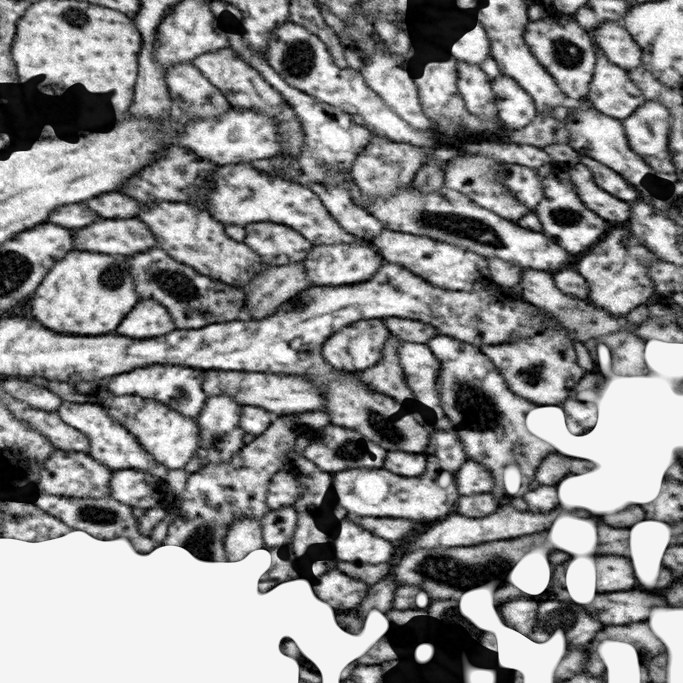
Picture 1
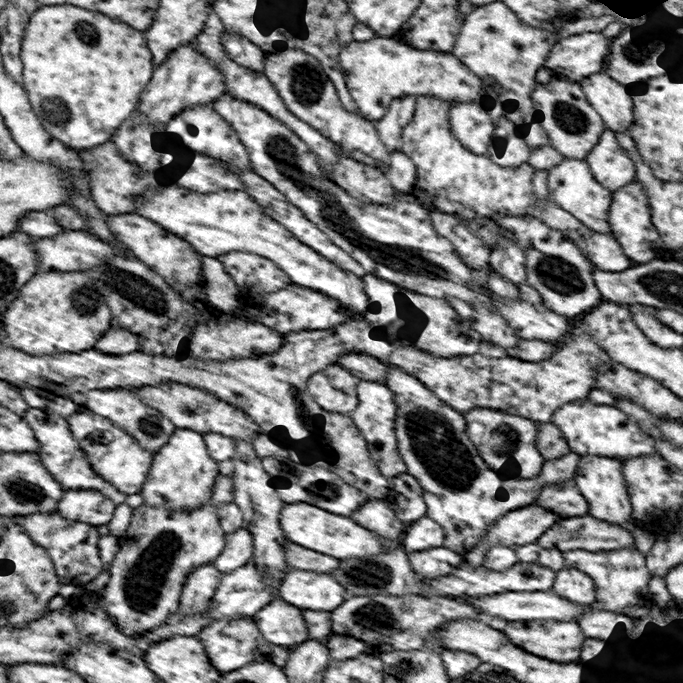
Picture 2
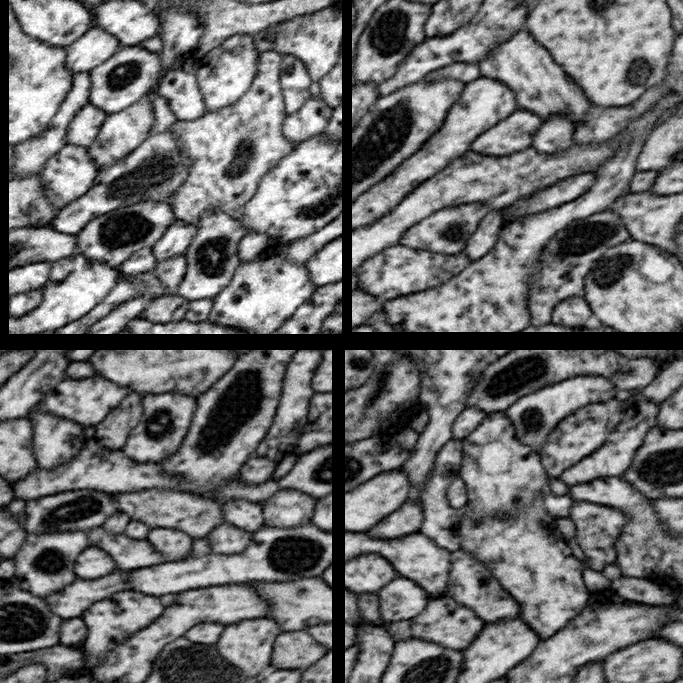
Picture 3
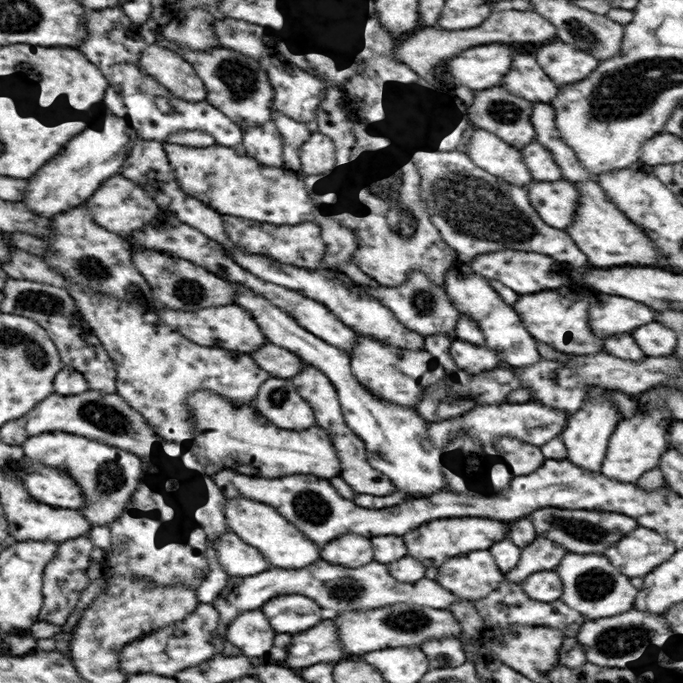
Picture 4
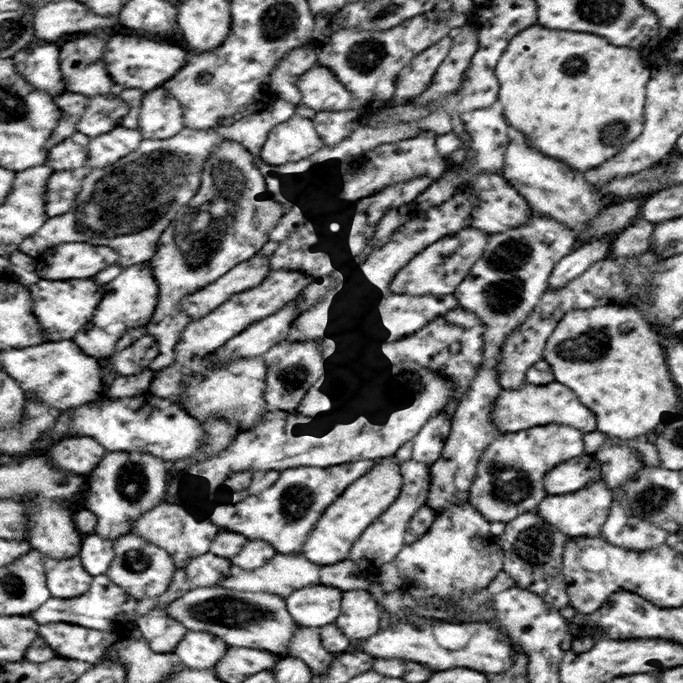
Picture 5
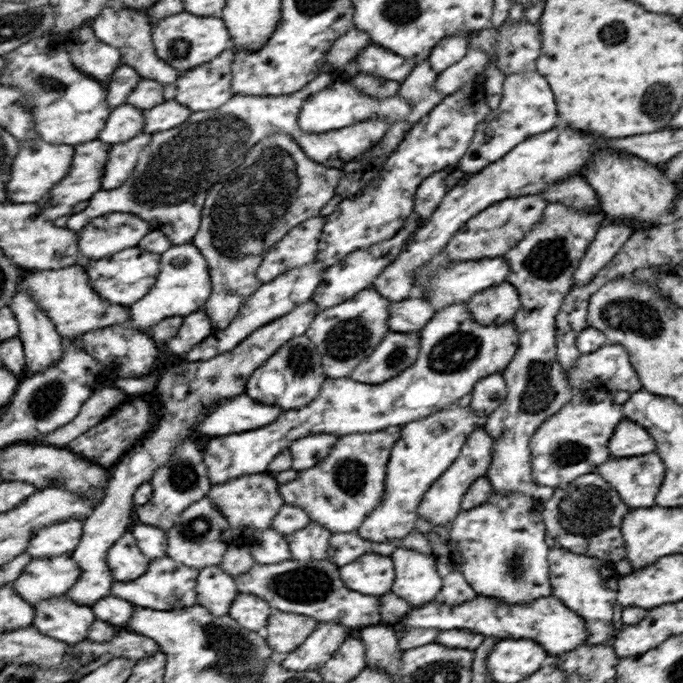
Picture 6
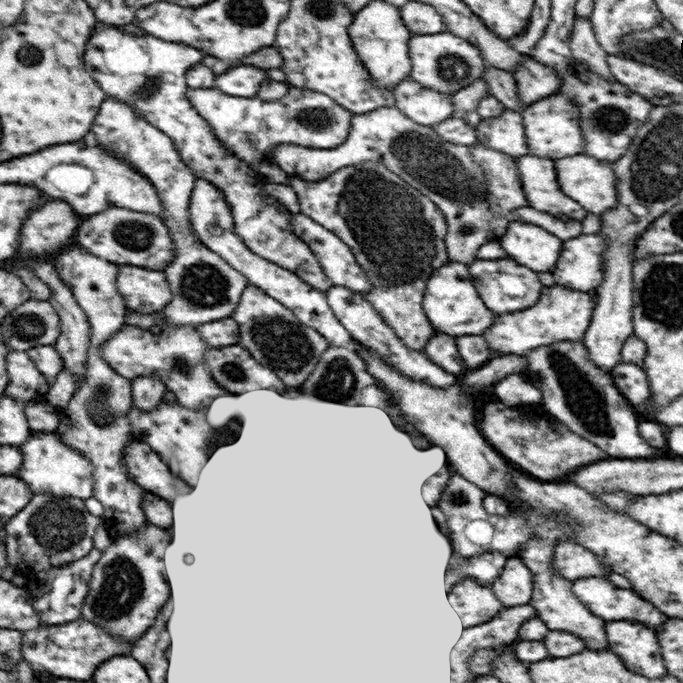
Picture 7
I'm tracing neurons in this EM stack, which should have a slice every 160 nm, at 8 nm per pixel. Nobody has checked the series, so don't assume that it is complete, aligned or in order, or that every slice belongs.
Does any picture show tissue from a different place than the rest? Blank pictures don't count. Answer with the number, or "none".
none

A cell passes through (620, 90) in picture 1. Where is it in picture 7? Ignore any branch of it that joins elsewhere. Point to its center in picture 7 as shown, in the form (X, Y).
(505, 133)

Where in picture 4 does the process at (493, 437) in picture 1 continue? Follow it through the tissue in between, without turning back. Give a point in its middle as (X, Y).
(395, 437)

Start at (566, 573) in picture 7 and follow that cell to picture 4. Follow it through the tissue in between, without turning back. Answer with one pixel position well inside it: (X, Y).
(638, 555)

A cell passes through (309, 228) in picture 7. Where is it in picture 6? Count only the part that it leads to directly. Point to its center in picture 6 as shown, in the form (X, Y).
(297, 248)

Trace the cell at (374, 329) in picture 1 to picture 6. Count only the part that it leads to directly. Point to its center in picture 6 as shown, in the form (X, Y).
(397, 351)

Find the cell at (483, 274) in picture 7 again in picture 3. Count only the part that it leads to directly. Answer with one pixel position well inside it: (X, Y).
(88, 281)

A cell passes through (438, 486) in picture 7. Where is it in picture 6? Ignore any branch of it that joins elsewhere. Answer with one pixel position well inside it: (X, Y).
(454, 352)

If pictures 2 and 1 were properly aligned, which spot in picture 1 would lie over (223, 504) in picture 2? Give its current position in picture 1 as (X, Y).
(261, 475)

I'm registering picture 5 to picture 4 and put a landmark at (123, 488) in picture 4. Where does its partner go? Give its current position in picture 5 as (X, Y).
(481, 477)

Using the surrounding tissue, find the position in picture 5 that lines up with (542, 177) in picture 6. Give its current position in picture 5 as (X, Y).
(500, 212)

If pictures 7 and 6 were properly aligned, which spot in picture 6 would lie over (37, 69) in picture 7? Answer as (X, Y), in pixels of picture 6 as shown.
(603, 53)

